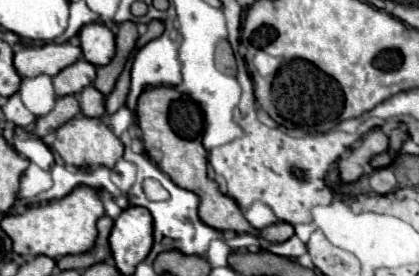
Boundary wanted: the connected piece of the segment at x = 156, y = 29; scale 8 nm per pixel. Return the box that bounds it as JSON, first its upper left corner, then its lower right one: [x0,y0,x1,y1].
[140,19,164,41]

